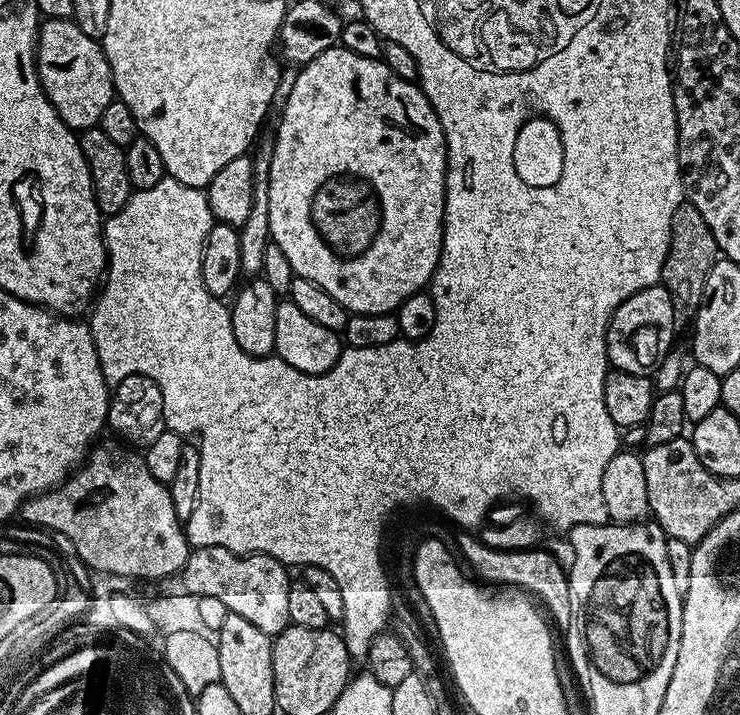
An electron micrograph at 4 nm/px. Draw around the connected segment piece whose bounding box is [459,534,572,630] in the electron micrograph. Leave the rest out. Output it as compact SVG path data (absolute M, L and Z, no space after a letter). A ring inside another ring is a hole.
M464 534L464 537L460 540L461 553L459 552L459 555L461 557L464 555L476 567L477 574L475 573L475 575L481 581L491 582L496 586L515 586L517 589L523 590L529 597L539 601L546 609L546 612L546 607L548 607L549 613L547 612L547 615L557 629L559 629L558 627L565 628L565 630L571 629L572 603L568 593L568 578L565 569L560 569L559 562L550 553L540 551L494 552L491 548L484 547L475 535ZM488 580L493 580L493 582Z

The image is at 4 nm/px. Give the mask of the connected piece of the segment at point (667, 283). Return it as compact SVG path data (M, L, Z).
M687 202L680 204L678 210L674 210L672 237L662 266L660 284L668 291L673 306L681 313L695 313L704 297L706 274L710 274L717 259L716 239L710 226L706 226L706 218L702 218L702 214L698 214L694 205Z

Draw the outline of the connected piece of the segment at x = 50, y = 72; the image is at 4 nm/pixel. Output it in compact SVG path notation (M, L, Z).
M71 18L45 19L41 23L40 35L36 37L36 72L54 110L58 110L62 122L73 130L97 127L102 110L114 99L112 71L101 41L82 34Z

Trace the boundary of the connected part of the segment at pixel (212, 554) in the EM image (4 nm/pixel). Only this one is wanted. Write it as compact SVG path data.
M222 546L192 548L188 553L188 561L179 571L188 588L193 591L194 598L219 598L229 612L238 614L238 618L246 618L246 622L258 626L258 630L273 638L289 625L288 572L285 565L269 556L240 556Z

